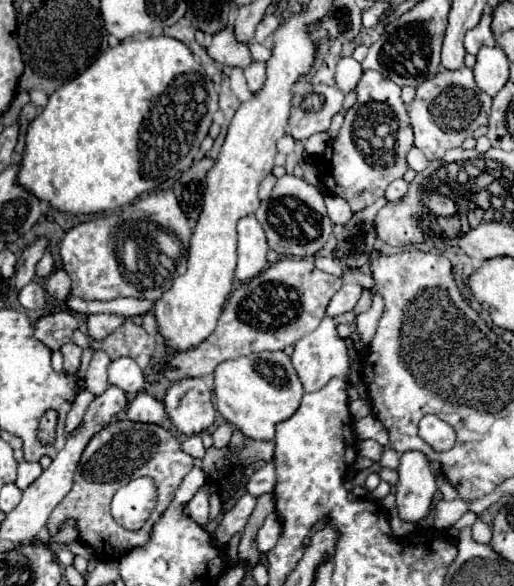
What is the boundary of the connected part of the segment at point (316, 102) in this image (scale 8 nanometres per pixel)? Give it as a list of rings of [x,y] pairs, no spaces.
[[[312,84],[310,92],[296,94],[292,102],[290,134],[302,142],[312,134],[326,132],[332,118],[342,110],[344,94],[336,86]]]

